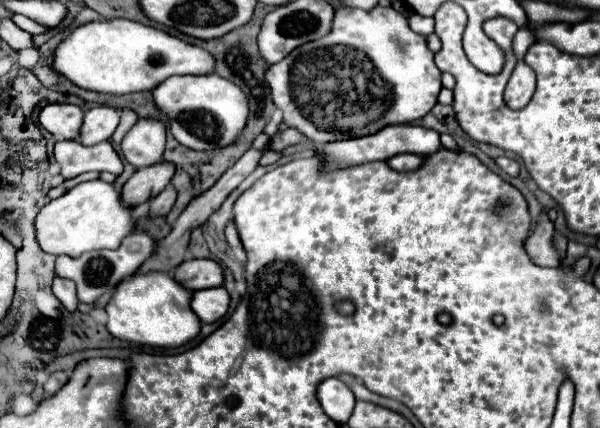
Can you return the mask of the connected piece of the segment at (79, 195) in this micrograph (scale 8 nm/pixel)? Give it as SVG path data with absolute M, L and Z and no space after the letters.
M91 180L77 184L73 190L63 194L57 200L51 200L43 206L35 218L35 238L43 252L53 256L71 256L77 258L87 250L103 250L117 248L123 236L133 232L131 210L121 204L119 192L113 184L103 180Z

